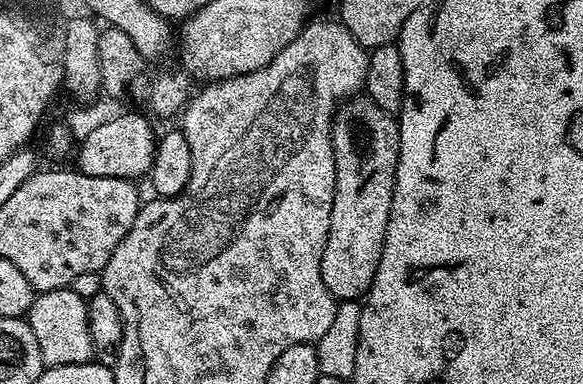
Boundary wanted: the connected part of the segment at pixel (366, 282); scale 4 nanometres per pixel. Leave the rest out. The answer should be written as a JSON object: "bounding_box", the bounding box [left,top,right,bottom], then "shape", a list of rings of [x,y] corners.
{"bounding_box":[322,98,400,302],"shape":[[[349,98],[337,107],[332,118],[332,149],[334,150],[334,202],[330,210],[330,234],[322,250],[322,282],[337,302],[359,301],[367,297],[382,258],[386,226],[396,185],[396,167],[400,161],[400,125],[391,112],[382,110],[367,98]]]}

